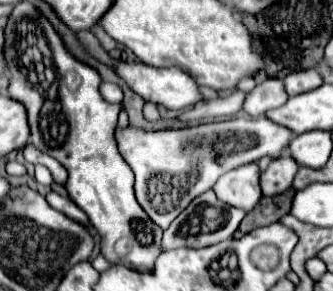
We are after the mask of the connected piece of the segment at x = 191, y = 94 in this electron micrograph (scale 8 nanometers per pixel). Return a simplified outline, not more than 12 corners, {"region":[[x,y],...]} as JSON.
{"region":[[89,30],[81,42],[147,102],[183,110],[203,100],[177,68],[117,62]]}

